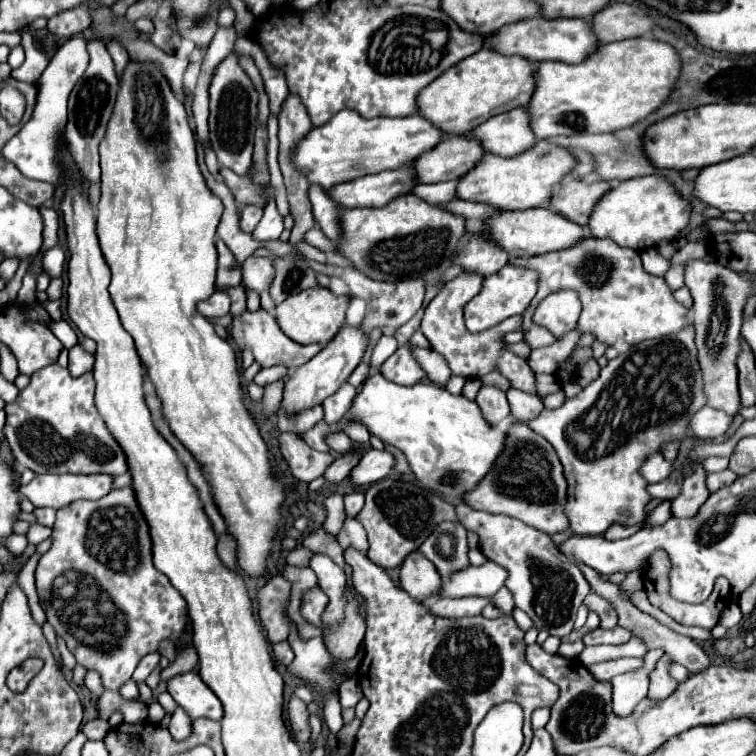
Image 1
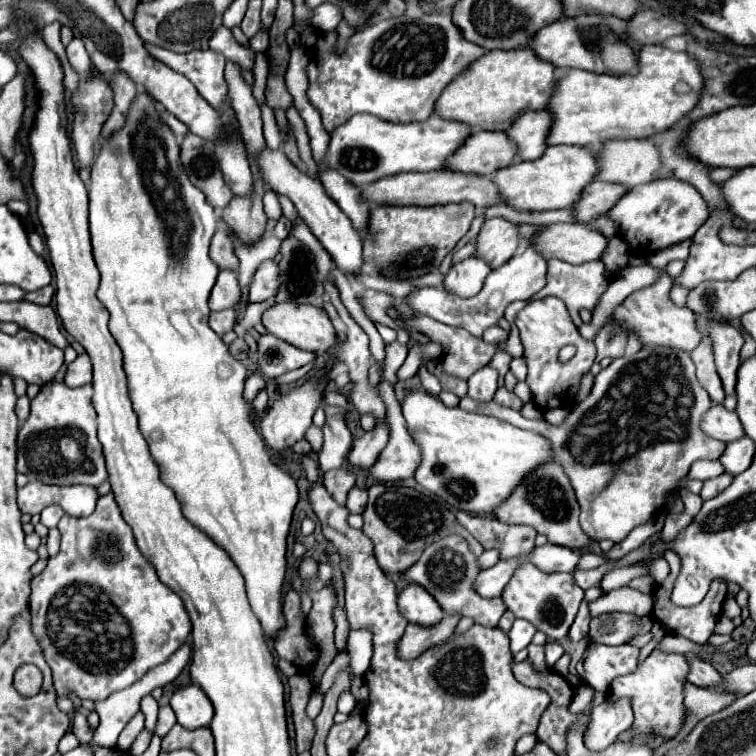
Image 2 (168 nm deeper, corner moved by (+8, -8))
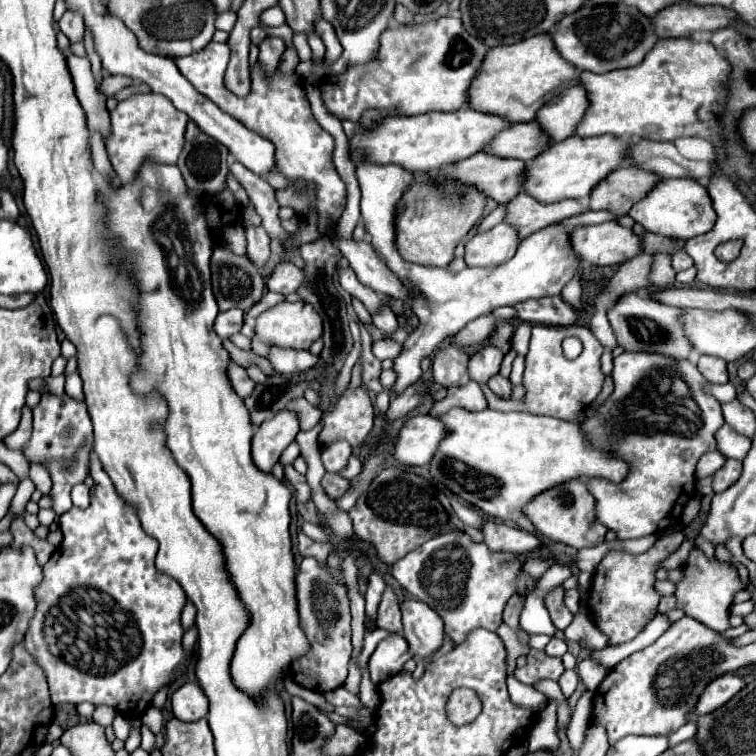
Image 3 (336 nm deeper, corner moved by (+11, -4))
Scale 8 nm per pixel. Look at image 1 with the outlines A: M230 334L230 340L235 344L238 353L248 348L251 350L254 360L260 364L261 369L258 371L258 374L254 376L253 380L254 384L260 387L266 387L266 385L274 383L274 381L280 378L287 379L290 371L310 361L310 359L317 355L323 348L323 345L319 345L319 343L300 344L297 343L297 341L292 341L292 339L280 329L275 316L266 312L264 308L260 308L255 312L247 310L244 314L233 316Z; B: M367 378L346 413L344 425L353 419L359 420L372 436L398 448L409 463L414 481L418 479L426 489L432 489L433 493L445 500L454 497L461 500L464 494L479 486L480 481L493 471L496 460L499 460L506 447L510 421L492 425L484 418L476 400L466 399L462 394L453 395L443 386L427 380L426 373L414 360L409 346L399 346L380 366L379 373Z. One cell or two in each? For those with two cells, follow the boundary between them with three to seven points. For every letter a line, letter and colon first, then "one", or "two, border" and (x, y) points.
A: two, border (261, 368), (280, 364), (289, 371)
B: two, border (379, 371), (388, 380), (405, 385), (415, 384), (425, 379)

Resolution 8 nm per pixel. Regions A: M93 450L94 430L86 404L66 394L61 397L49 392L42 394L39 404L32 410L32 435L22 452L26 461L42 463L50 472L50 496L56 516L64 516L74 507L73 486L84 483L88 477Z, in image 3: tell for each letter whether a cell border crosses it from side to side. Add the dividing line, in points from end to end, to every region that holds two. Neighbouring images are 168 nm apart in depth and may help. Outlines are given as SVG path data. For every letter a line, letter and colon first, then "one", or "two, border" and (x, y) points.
A: one

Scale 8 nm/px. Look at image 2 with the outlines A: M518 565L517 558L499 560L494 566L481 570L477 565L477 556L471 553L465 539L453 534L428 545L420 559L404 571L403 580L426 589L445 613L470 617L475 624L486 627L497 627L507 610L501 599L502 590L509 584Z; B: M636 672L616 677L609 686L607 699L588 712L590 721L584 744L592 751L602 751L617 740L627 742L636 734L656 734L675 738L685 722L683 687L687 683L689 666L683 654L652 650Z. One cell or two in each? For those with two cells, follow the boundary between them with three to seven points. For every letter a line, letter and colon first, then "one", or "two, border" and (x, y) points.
A: two, border (481, 570), (472, 581), (472, 587), (481, 596), (500, 597)
B: two, border (607, 698), (618, 699), (626, 696), (631, 701), (632, 723), (618, 737), (619, 739)

